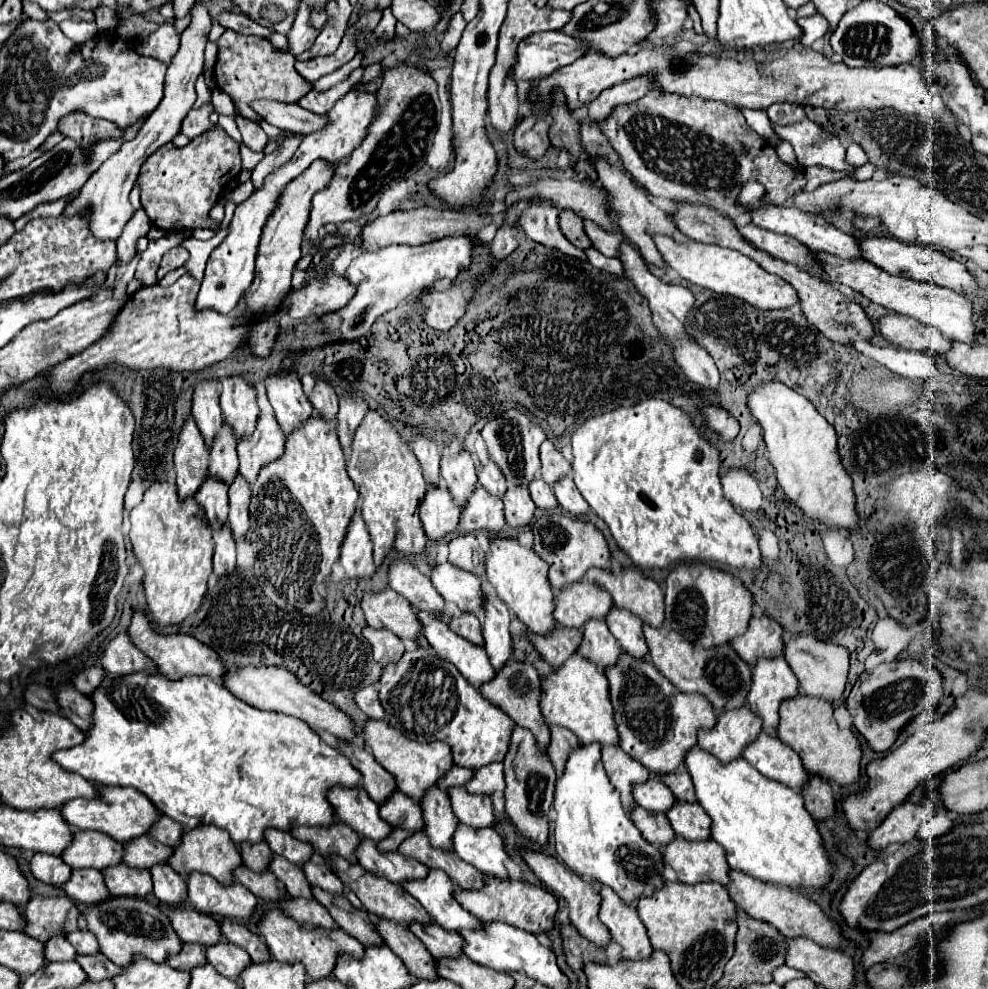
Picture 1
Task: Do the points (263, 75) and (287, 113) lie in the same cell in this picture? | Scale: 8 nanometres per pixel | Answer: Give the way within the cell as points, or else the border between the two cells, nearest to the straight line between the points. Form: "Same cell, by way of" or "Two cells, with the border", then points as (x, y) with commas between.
Two cells, with the border (264, 120), (263, 115), (259, 114), (252, 107), (253, 102), (267, 99), (276, 100), (277, 102), (284, 102), (287, 104), (296, 103)

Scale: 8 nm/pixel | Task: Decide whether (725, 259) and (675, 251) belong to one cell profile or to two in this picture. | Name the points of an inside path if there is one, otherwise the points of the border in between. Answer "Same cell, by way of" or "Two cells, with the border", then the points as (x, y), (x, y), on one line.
Same cell, by way of (698, 261)

